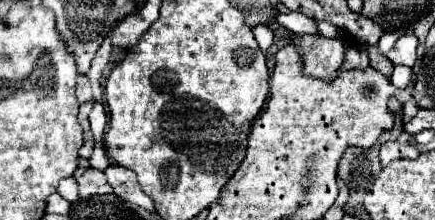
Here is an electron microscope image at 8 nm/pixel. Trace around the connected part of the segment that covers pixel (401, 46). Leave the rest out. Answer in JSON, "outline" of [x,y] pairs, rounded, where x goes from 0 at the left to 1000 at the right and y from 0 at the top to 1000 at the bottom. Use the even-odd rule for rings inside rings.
{"outline":[[[936,150],[926,168],[913,177],[913,195],[903,205],[903,223],[890,241],[890,259],[908,286],[908,295],[936,295],[949,305],[954,268],[959,268],[959,168],[949,150]]]}

